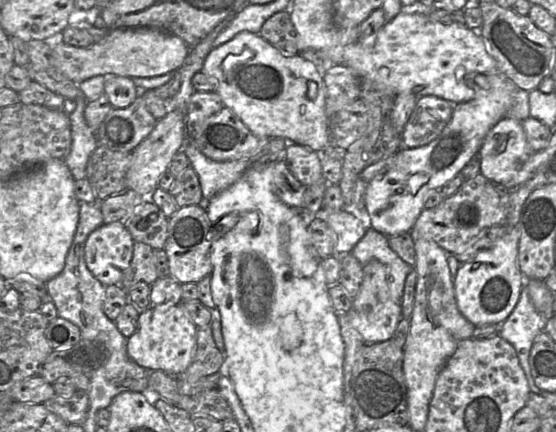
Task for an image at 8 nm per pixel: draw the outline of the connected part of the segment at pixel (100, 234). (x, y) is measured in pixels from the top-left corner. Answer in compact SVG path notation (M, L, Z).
M102 224L85 242L84 258L89 271L104 286L121 284L133 257L134 242L125 224Z

